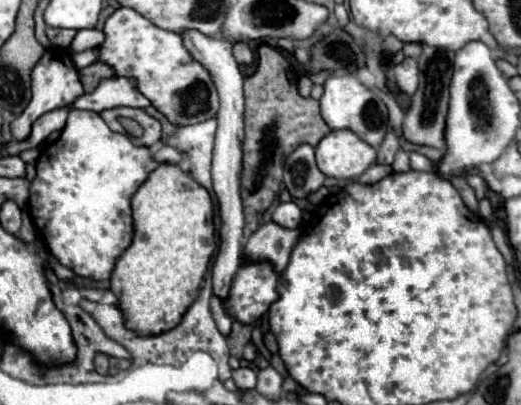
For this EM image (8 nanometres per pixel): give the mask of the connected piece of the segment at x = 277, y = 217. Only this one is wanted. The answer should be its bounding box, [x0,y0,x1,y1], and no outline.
[273,202,301,228]

